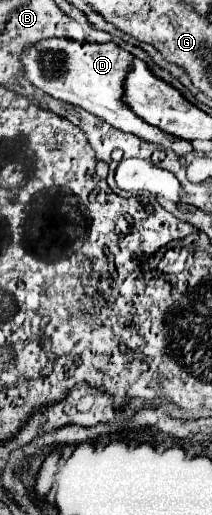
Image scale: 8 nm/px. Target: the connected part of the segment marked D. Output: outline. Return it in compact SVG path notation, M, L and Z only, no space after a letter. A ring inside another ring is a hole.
M68 38L40 40L34 46L28 46L20 58L26 80L32 86L36 86L38 90L50 94L52 98L80 106L80 108L88 110L90 114L102 118L110 126L114 126L122 132L136 134L138 138L146 140L146 142L154 142L154 144L178 142L178 138L164 134L162 130L142 122L122 102L122 94L124 94L122 80L124 80L126 72L130 70L132 60L134 60L134 56L130 52L122 50L120 46L116 46L114 42L98 44L98 42L76 42L76 40L68 40Z

